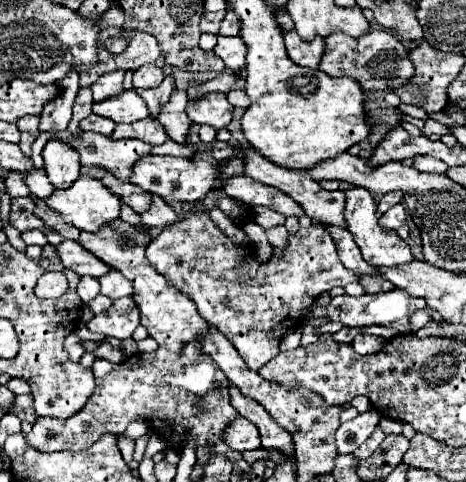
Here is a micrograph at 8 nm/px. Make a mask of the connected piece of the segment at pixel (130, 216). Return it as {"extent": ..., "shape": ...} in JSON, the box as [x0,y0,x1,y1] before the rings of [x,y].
{"extent":[121,205,143,227],"shape":[[[121,205],[121,219],[125,221],[125,223],[129,223],[129,225],[133,225],[133,227],[143,227],[143,223],[141,223],[141,217],[133,211],[133,209],[129,209],[127,205]]]}

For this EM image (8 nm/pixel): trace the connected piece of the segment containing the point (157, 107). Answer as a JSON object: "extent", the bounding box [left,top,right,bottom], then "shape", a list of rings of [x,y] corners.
{"extent":[137,75,175,117],"shape":[[[167,75],[159,87],[155,87],[155,89],[139,89],[137,95],[147,103],[149,115],[157,117],[161,113],[163,103],[169,101],[169,97],[171,97],[173,91],[175,91],[175,81],[173,81],[171,75]]]}

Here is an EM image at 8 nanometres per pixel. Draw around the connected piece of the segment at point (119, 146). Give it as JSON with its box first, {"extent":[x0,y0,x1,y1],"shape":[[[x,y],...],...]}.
{"extent":[57,131,151,181],"shape":[[[63,131],[57,135],[57,139],[69,143],[79,153],[83,167],[103,167],[123,181],[129,181],[131,177],[131,163],[135,163],[151,151],[151,145],[139,139],[113,141],[111,137],[99,133],[71,135]]]}

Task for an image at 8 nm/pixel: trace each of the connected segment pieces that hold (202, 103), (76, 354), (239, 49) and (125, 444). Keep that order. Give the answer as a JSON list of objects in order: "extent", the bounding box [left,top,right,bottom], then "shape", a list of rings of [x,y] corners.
[{"extent":[187,93,233,129],"shape":[[[207,93],[197,101],[189,101],[187,115],[197,125],[211,125],[215,129],[227,127],[231,121],[233,105],[225,93]]]},{"extent":[65,333,85,361],"shape":[[[71,333],[71,335],[65,339],[65,349],[67,349],[71,361],[79,361],[81,355],[85,353],[85,349],[83,349],[83,339],[79,339],[77,335]]]},{"extent":[213,37,247,71],"shape":[[[219,37],[219,43],[213,49],[213,53],[217,57],[221,57],[229,69],[233,69],[233,71],[245,69],[247,45],[241,37]]]},{"extent":[119,435,135,463],"shape":[[[121,435],[119,437],[119,449],[121,449],[121,455],[123,455],[123,459],[129,463],[131,459],[133,459],[133,449],[135,449],[135,439],[131,439],[131,437],[125,437],[125,435]]]}]

